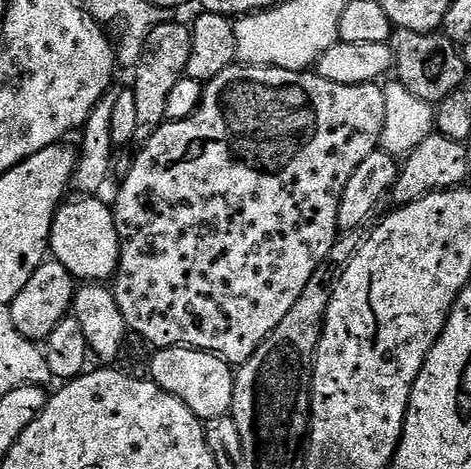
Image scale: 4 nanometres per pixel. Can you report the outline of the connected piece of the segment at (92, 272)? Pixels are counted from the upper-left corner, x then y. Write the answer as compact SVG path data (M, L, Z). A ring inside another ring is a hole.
M77 197L74 203L62 202L56 215L53 216L53 231L49 234L51 255L73 274L74 280L85 283L101 283L109 281L117 274L117 266L121 260L121 238L113 220L113 213L108 202L100 203L97 197Z

